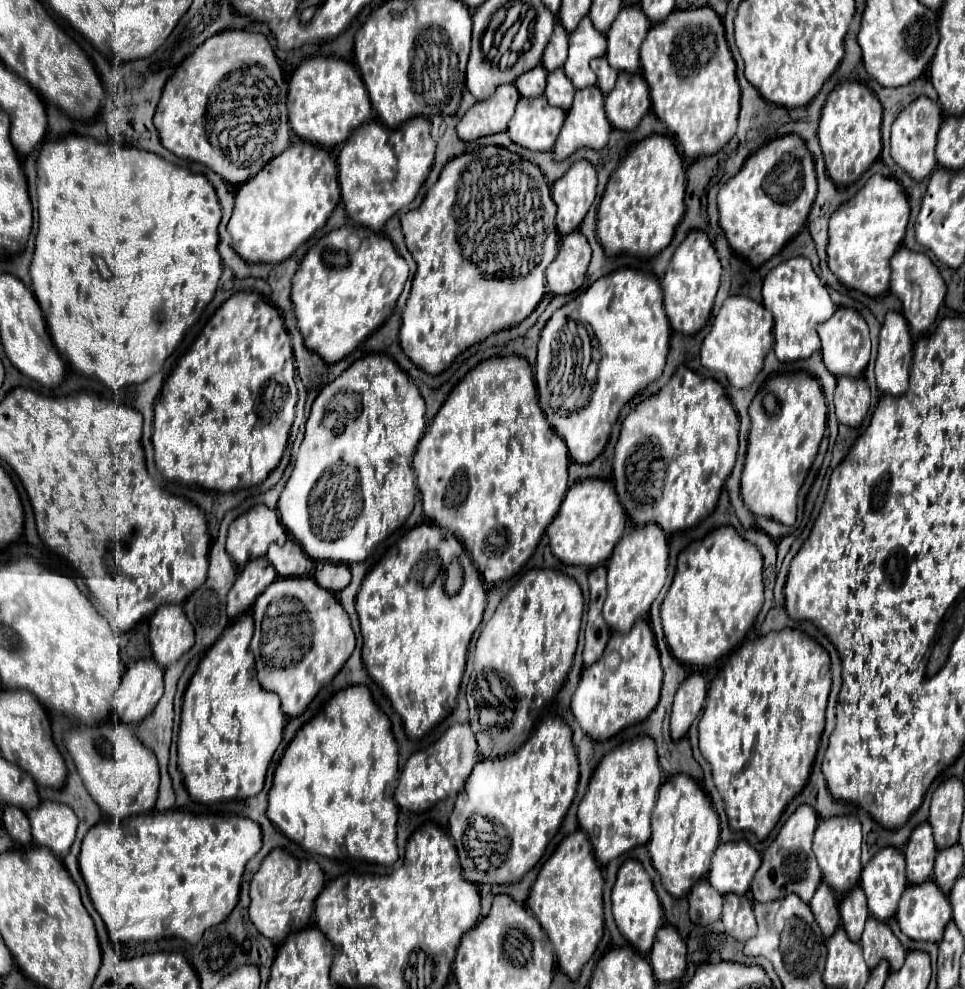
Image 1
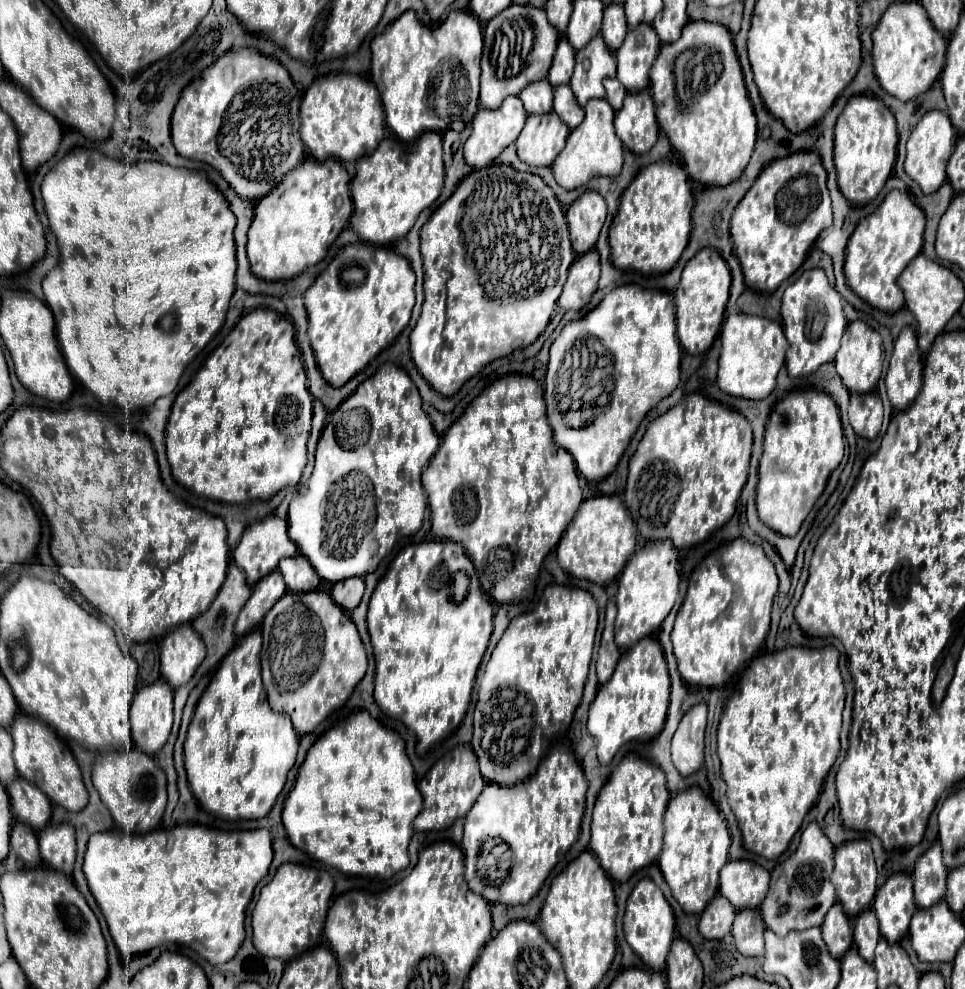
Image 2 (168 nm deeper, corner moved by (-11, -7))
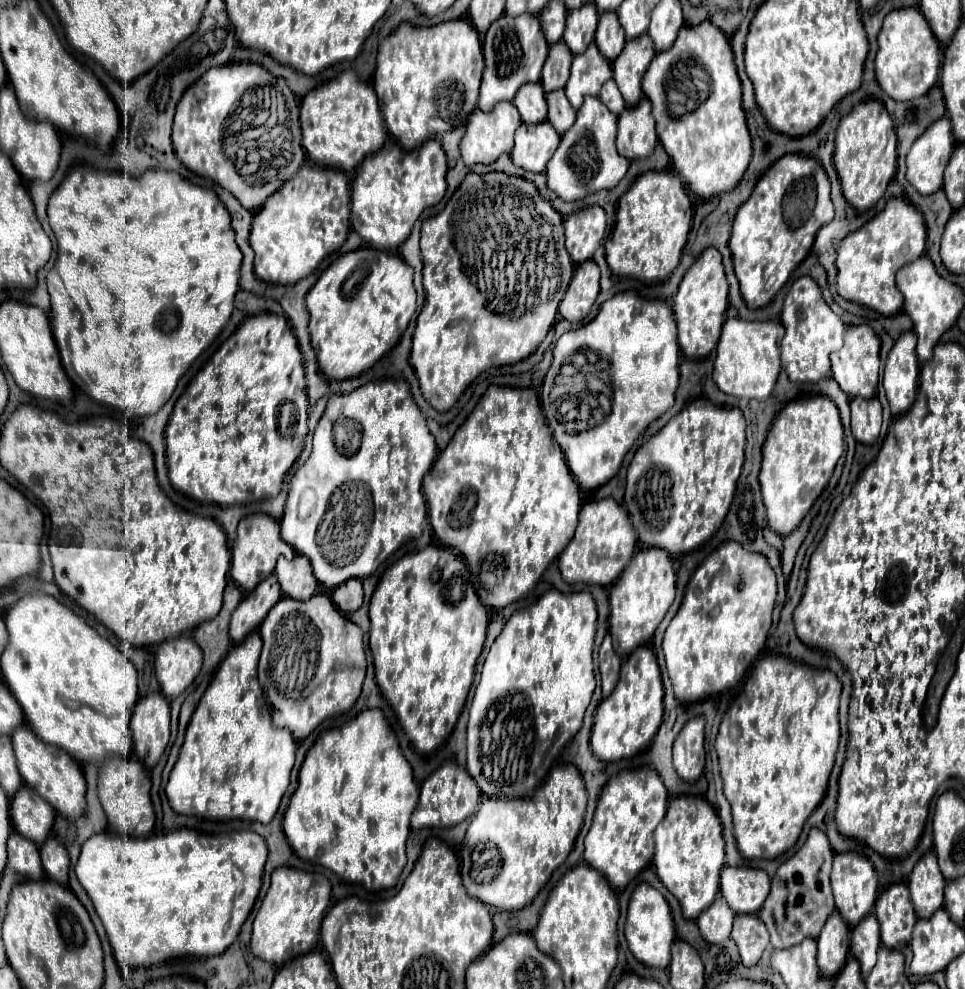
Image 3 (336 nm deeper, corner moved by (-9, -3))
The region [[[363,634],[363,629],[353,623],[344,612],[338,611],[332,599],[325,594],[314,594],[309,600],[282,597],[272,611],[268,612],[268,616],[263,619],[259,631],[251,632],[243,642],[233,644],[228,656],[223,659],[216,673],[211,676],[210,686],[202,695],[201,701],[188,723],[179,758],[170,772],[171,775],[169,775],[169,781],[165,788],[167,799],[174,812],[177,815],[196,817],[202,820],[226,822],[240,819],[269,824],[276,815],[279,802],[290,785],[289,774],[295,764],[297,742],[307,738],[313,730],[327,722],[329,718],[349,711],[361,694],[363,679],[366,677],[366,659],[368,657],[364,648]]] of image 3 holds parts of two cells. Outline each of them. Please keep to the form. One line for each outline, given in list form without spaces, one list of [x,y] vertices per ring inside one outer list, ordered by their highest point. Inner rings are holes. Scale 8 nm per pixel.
[[[314,594],[309,600],[282,597],[268,616],[263,619],[259,633],[262,652],[258,665],[258,679],[274,727],[288,728],[297,742],[307,738],[313,730],[329,718],[342,715],[351,709],[361,694],[366,677],[367,655],[364,648],[363,629],[353,623],[348,615],[338,611],[325,594]]]
[[[259,631],[251,632],[243,642],[233,644],[211,676],[210,686],[205,690],[186,728],[179,758],[171,770],[165,793],[171,808],[177,815],[199,819],[233,821],[253,820],[269,824],[277,813],[283,794],[289,783],[289,774],[295,764],[297,741],[288,728],[274,727],[258,679],[258,665],[262,652]]]

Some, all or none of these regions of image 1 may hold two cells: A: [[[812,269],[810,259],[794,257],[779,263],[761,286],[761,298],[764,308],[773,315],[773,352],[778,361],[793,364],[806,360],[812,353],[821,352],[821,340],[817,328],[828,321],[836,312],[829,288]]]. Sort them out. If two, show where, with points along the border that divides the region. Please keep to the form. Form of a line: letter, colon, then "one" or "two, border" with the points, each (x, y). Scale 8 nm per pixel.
A: one

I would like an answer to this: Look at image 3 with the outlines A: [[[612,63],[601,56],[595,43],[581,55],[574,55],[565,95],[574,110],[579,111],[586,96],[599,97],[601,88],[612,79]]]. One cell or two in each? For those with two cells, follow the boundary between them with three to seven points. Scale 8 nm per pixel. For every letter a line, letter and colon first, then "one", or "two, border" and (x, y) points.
A: one

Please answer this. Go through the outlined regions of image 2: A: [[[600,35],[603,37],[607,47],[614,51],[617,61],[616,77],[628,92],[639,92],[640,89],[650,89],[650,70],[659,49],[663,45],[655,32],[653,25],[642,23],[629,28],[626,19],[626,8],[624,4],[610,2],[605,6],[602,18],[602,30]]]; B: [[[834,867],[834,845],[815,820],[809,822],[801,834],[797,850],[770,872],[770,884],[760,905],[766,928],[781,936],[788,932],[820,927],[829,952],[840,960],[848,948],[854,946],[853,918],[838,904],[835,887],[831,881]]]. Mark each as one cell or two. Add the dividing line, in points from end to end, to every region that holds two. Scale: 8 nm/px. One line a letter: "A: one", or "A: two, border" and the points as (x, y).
A: two, border (629, 28), (623, 40), (616, 51)
B: two, border (837, 902), (835, 901), (823, 916), (820, 927)

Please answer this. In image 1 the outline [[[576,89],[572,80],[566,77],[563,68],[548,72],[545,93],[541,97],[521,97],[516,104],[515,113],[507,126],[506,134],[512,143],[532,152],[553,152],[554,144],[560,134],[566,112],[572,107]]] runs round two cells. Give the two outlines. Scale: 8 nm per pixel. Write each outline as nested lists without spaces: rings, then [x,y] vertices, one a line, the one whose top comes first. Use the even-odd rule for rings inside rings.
[[[563,68],[548,72],[547,84],[544,98],[547,99],[549,105],[559,107],[567,112],[572,107],[576,89],[572,80],[566,77]]]
[[[521,97],[507,126],[512,143],[532,152],[553,152],[566,112],[541,97]]]

